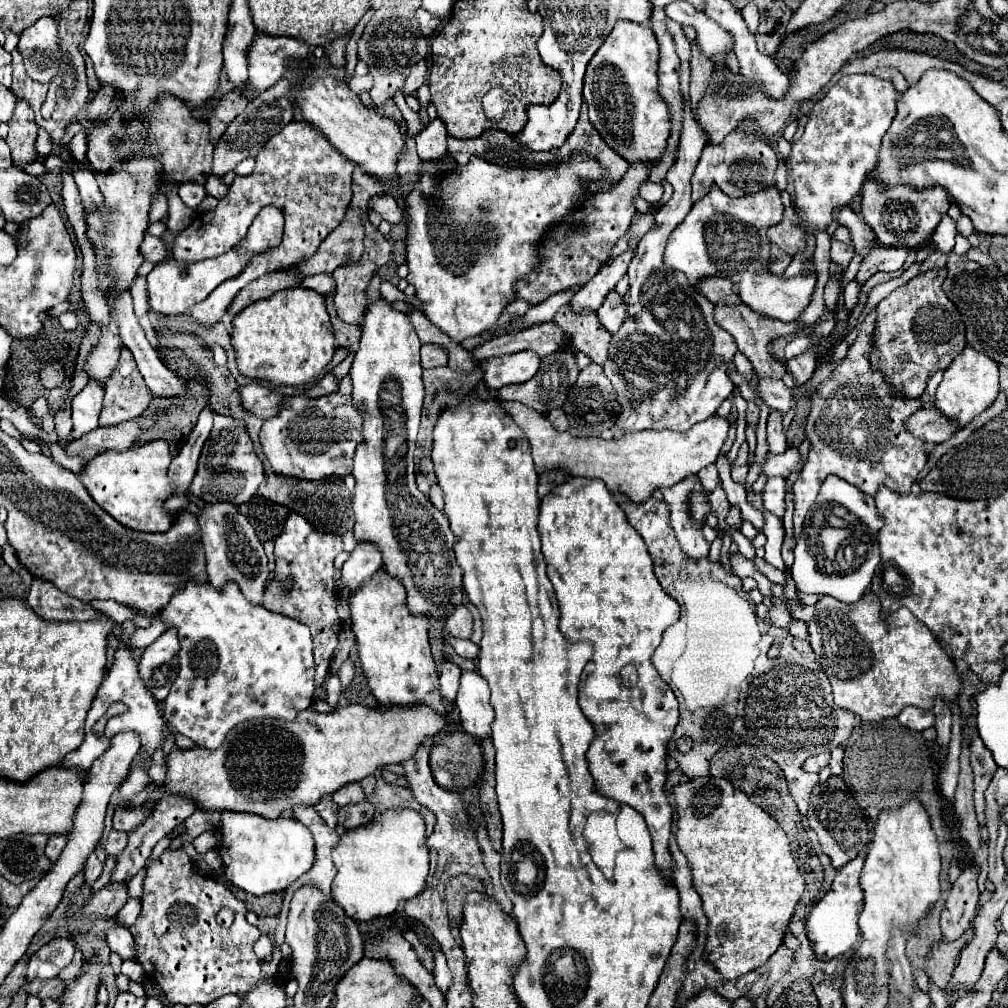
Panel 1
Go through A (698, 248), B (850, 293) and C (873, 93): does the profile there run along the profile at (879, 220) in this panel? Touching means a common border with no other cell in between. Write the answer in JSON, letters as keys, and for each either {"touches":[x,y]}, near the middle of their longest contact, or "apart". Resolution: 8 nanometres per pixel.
{"A":"apart","B":"apart","C":{"touches":[863,184]}}

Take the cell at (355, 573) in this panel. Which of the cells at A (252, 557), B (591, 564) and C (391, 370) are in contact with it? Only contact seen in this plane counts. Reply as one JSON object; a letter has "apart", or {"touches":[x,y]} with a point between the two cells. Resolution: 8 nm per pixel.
{"A":"apart","B":"apart","C":{"touches":[377,547]}}

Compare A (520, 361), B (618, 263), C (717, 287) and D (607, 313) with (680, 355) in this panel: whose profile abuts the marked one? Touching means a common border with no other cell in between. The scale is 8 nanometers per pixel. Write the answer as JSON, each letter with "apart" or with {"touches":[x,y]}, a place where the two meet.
{"A":"apart","B":{"touches":[629,262]},"C":{"touches":[705,296]},"D":{"touches":[624,319]}}

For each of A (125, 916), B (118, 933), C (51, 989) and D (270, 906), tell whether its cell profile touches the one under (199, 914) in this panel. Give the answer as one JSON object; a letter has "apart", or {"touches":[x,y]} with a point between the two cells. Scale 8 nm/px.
{"A":{"touches":[138,913]},"B":{"touches":[134,942]},"C":"apart","D":{"touches":[238,898]}}

